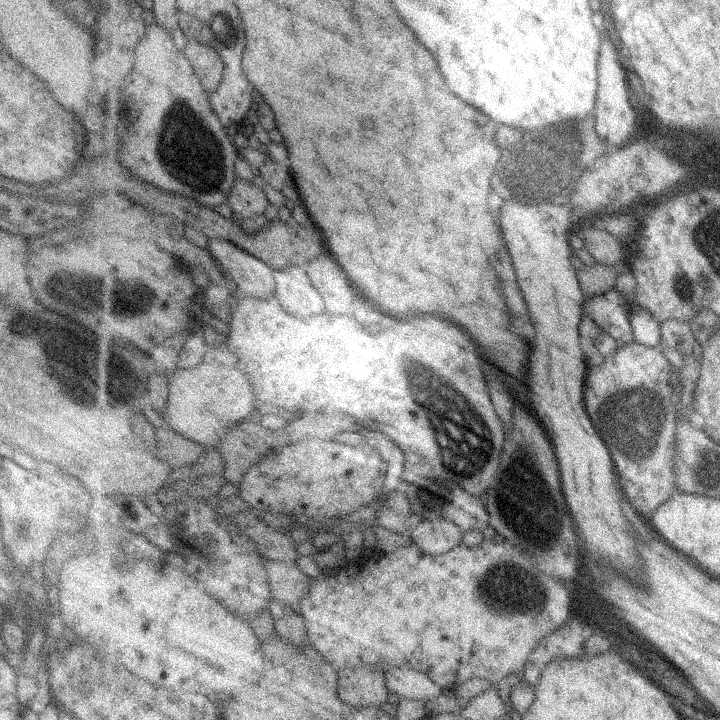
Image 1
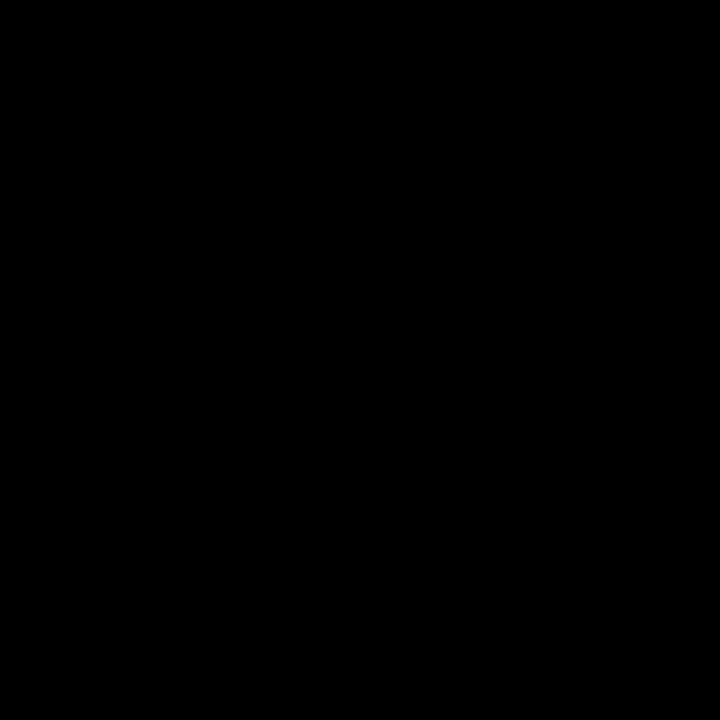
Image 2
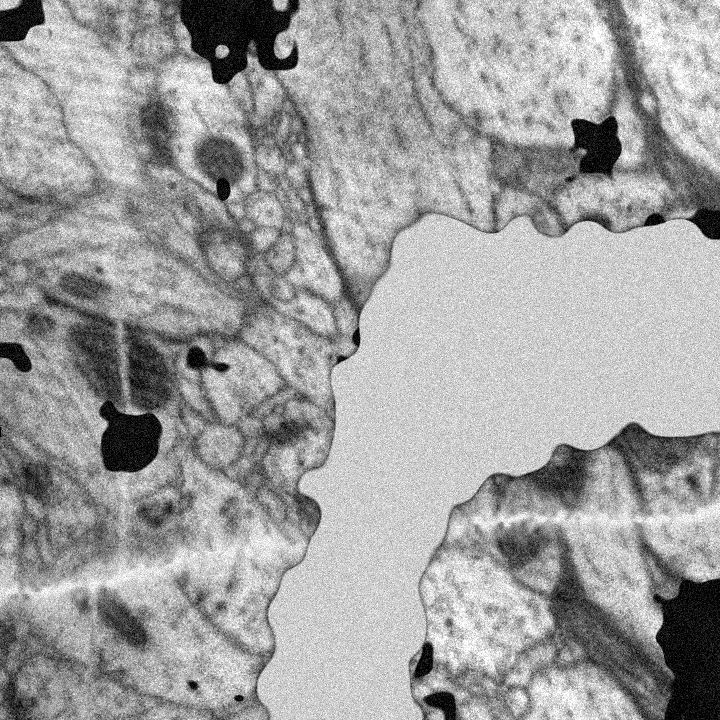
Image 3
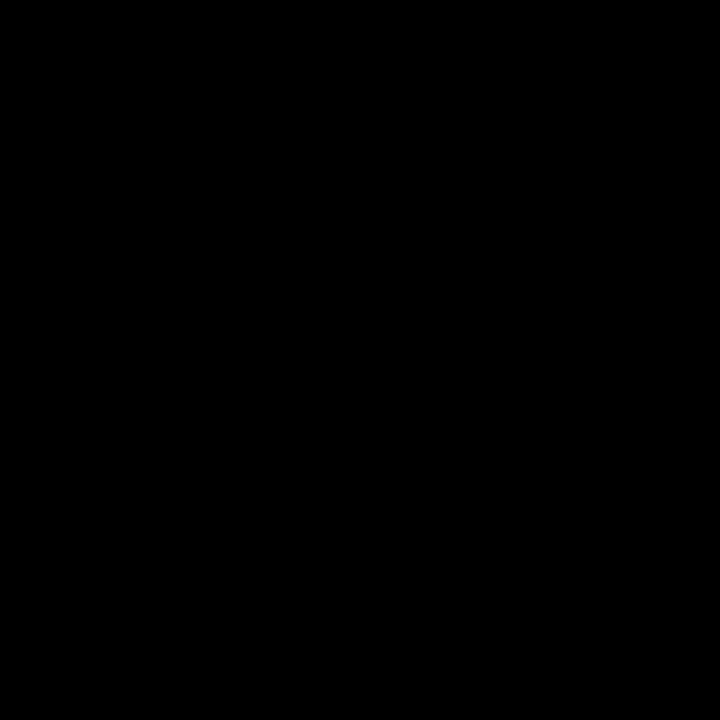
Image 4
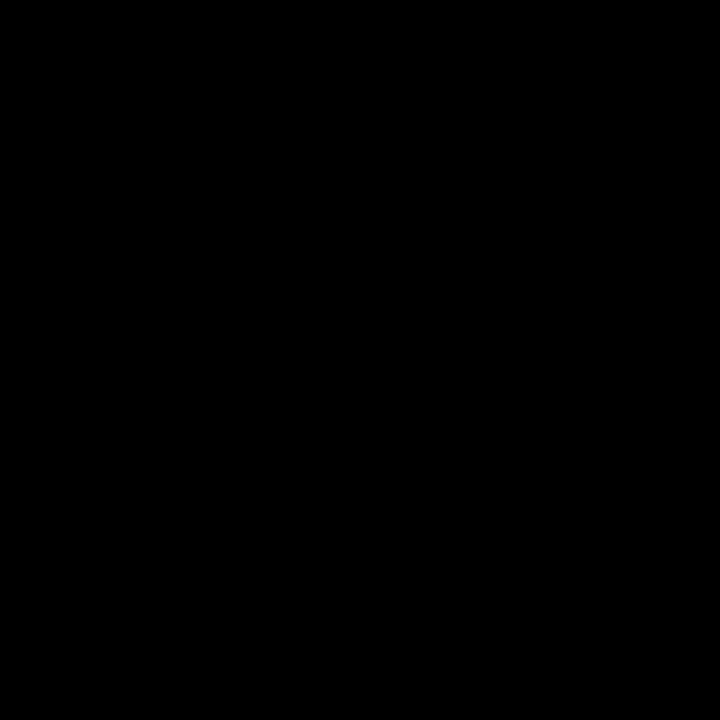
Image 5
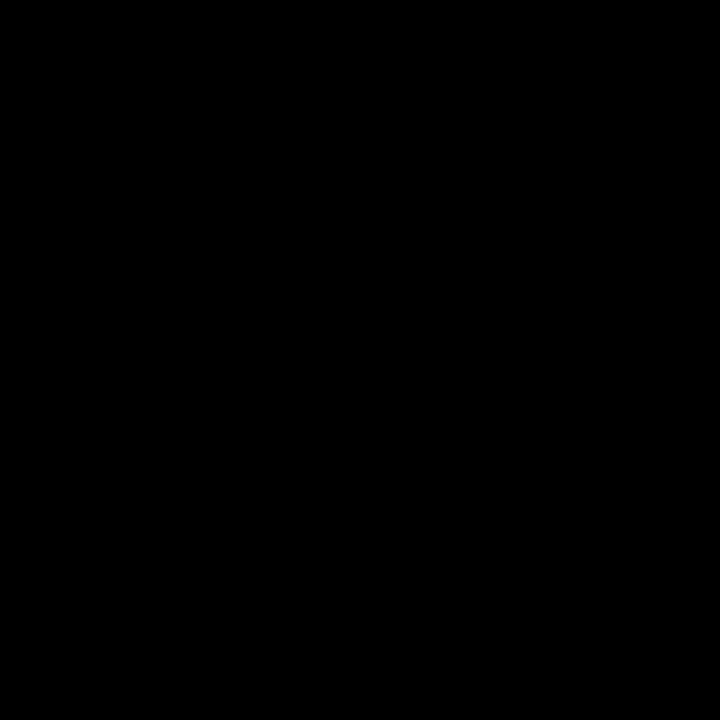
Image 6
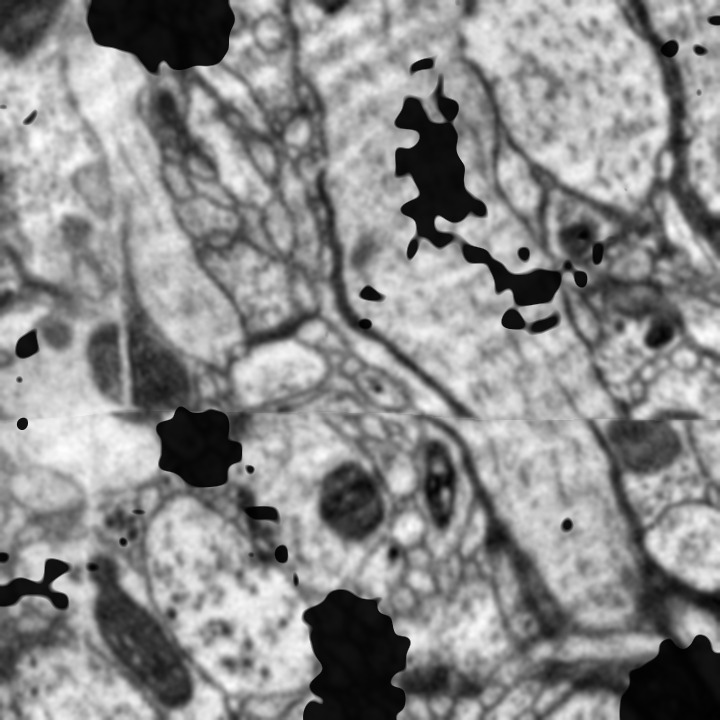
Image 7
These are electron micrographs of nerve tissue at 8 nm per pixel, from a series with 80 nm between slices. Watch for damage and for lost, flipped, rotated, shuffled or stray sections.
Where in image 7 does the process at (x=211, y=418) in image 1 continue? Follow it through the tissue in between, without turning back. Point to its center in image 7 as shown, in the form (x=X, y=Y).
(x=277, y=369)

